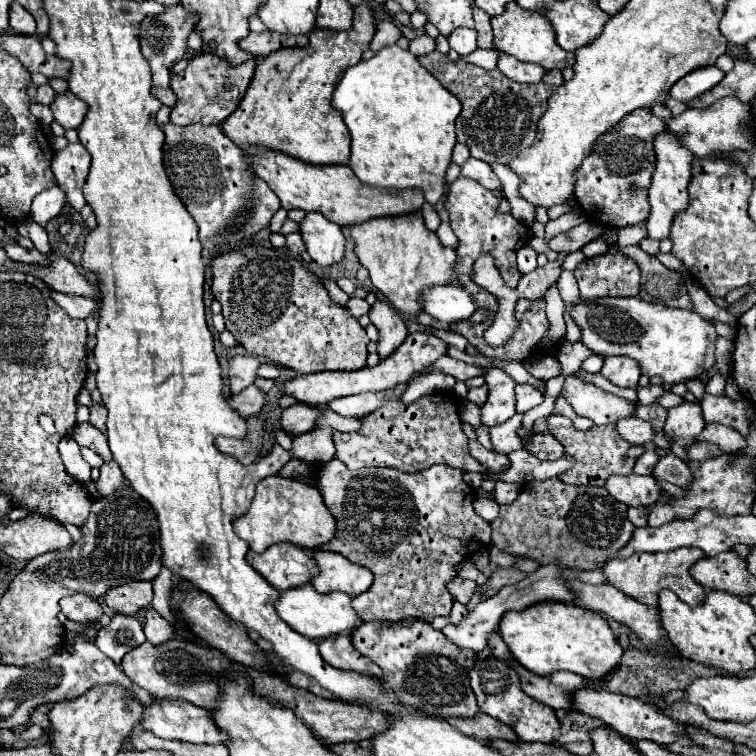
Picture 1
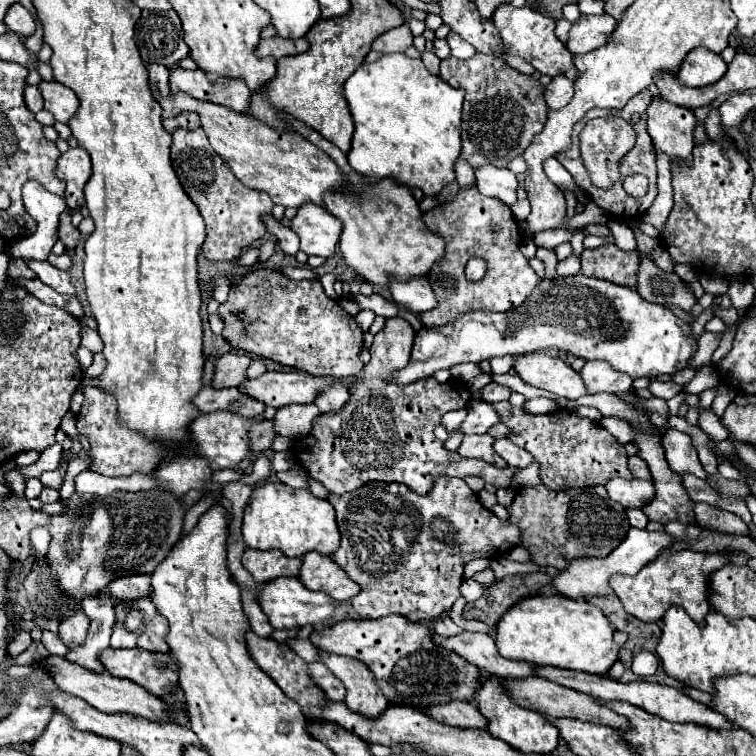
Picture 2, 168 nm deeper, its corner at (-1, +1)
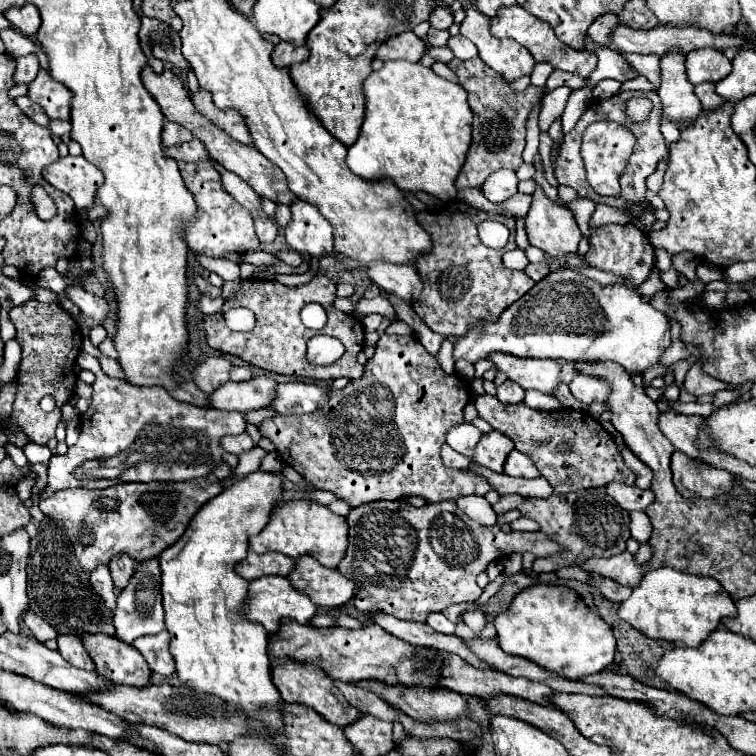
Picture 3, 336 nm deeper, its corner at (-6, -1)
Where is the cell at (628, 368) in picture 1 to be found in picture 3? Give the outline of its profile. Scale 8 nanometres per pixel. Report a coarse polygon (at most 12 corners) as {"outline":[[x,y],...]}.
{"outline":[[576,375],[570,393],[580,403],[604,403],[608,385],[596,377]]}

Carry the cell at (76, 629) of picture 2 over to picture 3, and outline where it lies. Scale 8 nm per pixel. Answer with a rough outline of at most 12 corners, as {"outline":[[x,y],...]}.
{"outline":[[60,635],[58,651],[80,669],[94,669],[80,635]]}

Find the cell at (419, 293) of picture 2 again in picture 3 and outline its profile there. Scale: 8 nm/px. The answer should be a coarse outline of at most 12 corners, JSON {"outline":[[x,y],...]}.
{"outline":[[376,263],[366,273],[408,303],[420,297],[414,265]]}

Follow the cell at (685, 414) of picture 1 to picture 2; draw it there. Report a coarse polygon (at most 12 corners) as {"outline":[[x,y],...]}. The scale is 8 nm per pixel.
{"outline":[[667,429],[665,459],[679,475],[707,479],[687,433]]}

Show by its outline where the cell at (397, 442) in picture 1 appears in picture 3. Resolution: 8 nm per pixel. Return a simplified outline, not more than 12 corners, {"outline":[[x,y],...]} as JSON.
{"outline":[[414,337],[258,425],[350,507],[490,485],[440,459],[470,393]]}

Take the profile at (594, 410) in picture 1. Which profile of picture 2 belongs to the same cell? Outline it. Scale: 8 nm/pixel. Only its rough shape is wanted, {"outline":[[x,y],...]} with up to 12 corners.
{"outline":[[523,355],[513,369],[525,383],[577,401],[587,395],[563,359]]}

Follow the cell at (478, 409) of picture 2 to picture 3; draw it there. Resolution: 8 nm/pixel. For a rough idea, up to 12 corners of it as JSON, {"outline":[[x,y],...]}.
{"outline":[[472,423],[446,433],[446,443],[472,459],[482,433]]}

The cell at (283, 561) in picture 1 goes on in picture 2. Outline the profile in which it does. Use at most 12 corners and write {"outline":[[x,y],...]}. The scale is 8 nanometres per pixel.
{"outline":[[243,551],[243,567],[263,585],[299,577],[303,561],[281,551]]}

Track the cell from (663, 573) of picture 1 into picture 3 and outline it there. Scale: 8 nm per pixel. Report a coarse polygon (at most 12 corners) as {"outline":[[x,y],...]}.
{"outline":[[648,571],[618,617],[698,647],[736,605],[716,579]]}

